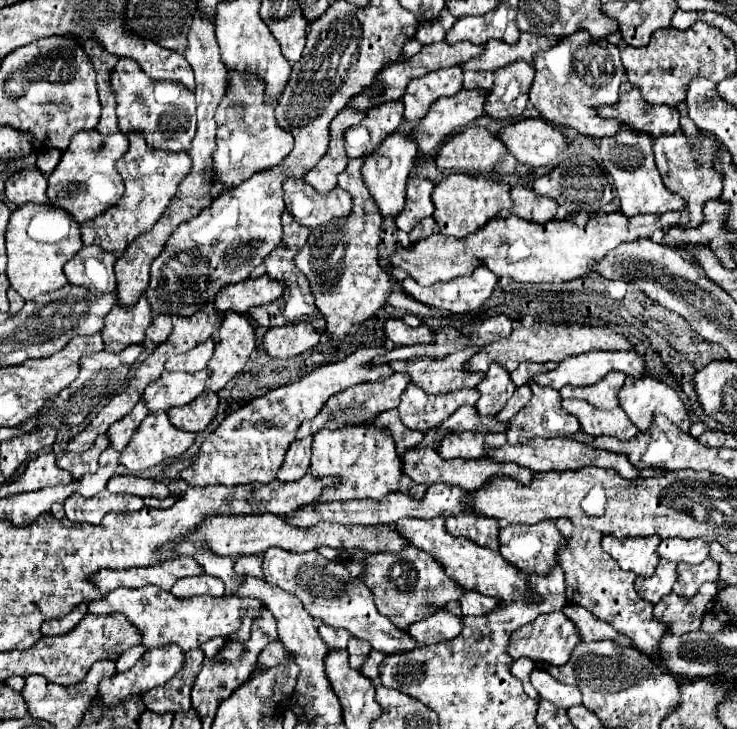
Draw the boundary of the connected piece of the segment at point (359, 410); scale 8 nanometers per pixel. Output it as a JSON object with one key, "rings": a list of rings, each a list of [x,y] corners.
{"rings":[[[397,372],[391,378],[381,378],[373,384],[361,384],[361,386],[355,386],[355,388],[347,388],[347,390],[331,396],[315,418],[305,420],[301,424],[301,428],[297,430],[297,438],[313,436],[313,434],[317,434],[319,428],[337,428],[337,426],[345,426],[345,424],[357,424],[357,422],[373,420],[377,414],[399,406],[399,396],[407,388],[407,384],[409,384],[409,374],[399,374]]]}

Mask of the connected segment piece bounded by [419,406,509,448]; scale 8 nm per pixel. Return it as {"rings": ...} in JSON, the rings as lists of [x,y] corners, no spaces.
{"rings":[[[461,406],[453,416],[449,416],[441,426],[437,426],[437,430],[427,432],[419,446],[435,448],[437,440],[441,440],[441,436],[445,436],[447,432],[465,432],[465,430],[471,430],[471,432],[507,432],[507,428],[509,428],[509,422],[505,422],[505,426],[503,426],[503,422],[497,420],[497,416],[483,418],[475,406]]]}

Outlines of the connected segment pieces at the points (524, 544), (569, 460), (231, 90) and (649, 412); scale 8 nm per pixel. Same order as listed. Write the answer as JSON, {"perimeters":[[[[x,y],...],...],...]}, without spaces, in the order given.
{"perimeters":[[[[555,522],[501,526],[499,528],[499,552],[507,562],[523,572],[545,574],[557,560],[557,548],[565,544],[565,538],[557,530]]],[[[531,438],[525,442],[517,444],[503,444],[501,448],[491,448],[485,444],[485,452],[489,458],[501,460],[501,462],[515,462],[519,466],[525,466],[533,472],[549,472],[549,470],[573,470],[573,468],[583,468],[583,466],[601,466],[601,468],[613,468],[627,480],[637,480],[637,468],[629,464],[627,456],[607,452],[607,450],[595,450],[589,444],[571,440],[571,438]]],[[[229,72],[229,80],[227,80],[227,92],[221,98],[217,112],[215,112],[215,122],[217,122],[217,150],[213,154],[213,168],[217,170],[217,178],[221,178],[221,182],[227,188],[233,188],[237,184],[241,184],[243,180],[247,180],[249,176],[265,170],[265,168],[273,168],[277,164],[281,164],[281,160],[293,150],[293,136],[279,128],[277,120],[275,120],[275,102],[265,100],[265,84],[261,78],[253,76],[253,74],[239,74],[239,72]]],[[[651,376],[645,380],[625,380],[625,386],[619,392],[619,402],[639,430],[647,430],[657,414],[667,416],[685,432],[691,428],[691,418],[679,394],[669,384]]]]}

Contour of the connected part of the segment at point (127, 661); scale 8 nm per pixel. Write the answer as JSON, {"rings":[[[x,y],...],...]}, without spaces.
{"rings":[[[135,646],[135,648],[129,648],[121,658],[117,658],[117,670],[121,672],[121,670],[127,670],[127,668],[131,668],[141,656],[145,654],[145,650],[141,648],[141,646]]]}

